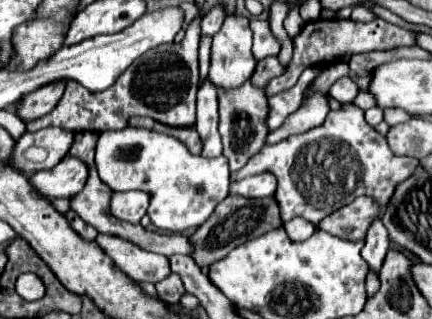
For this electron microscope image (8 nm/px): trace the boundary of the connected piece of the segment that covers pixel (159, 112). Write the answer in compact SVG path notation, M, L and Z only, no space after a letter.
M200 17L192 19L186 27L182 43L168 43L150 49L140 55L140 61L134 61L112 89L102 93L92 93L76 81L68 81L66 91L58 105L44 117L26 123L26 131L38 131L44 127L64 127L68 131L112 131L124 129L128 117L144 115L152 117L164 125L194 125L196 115L196 89L198 89L198 41L200 41Z

